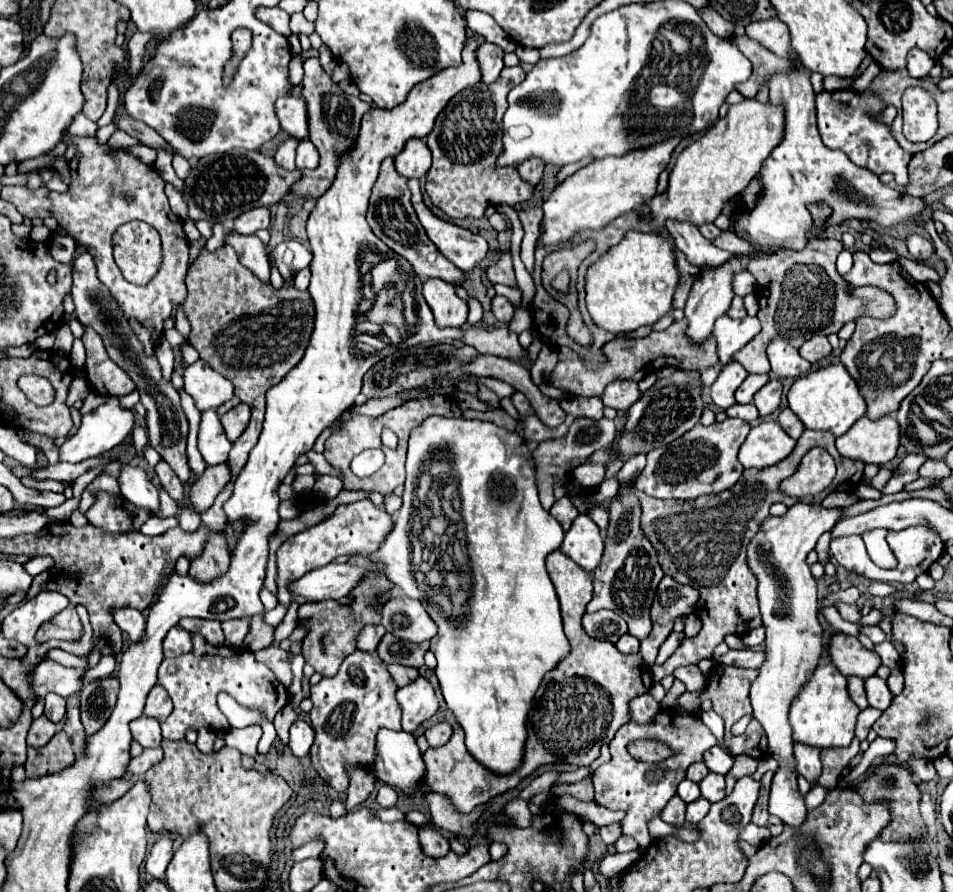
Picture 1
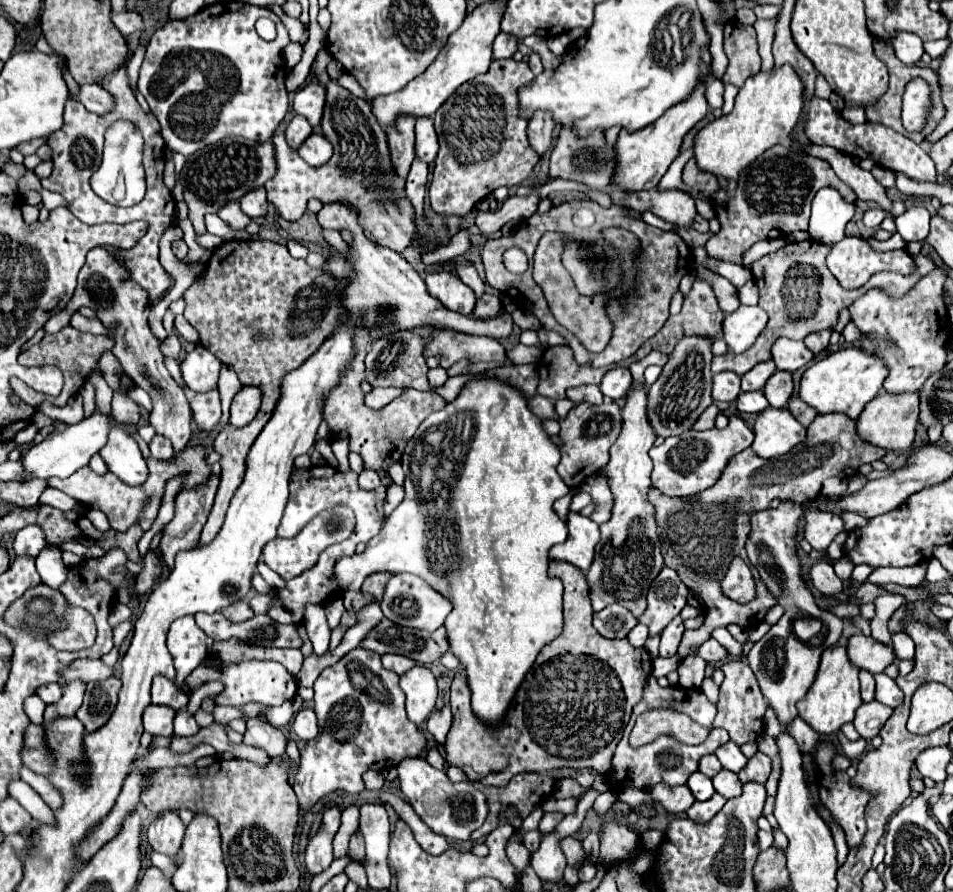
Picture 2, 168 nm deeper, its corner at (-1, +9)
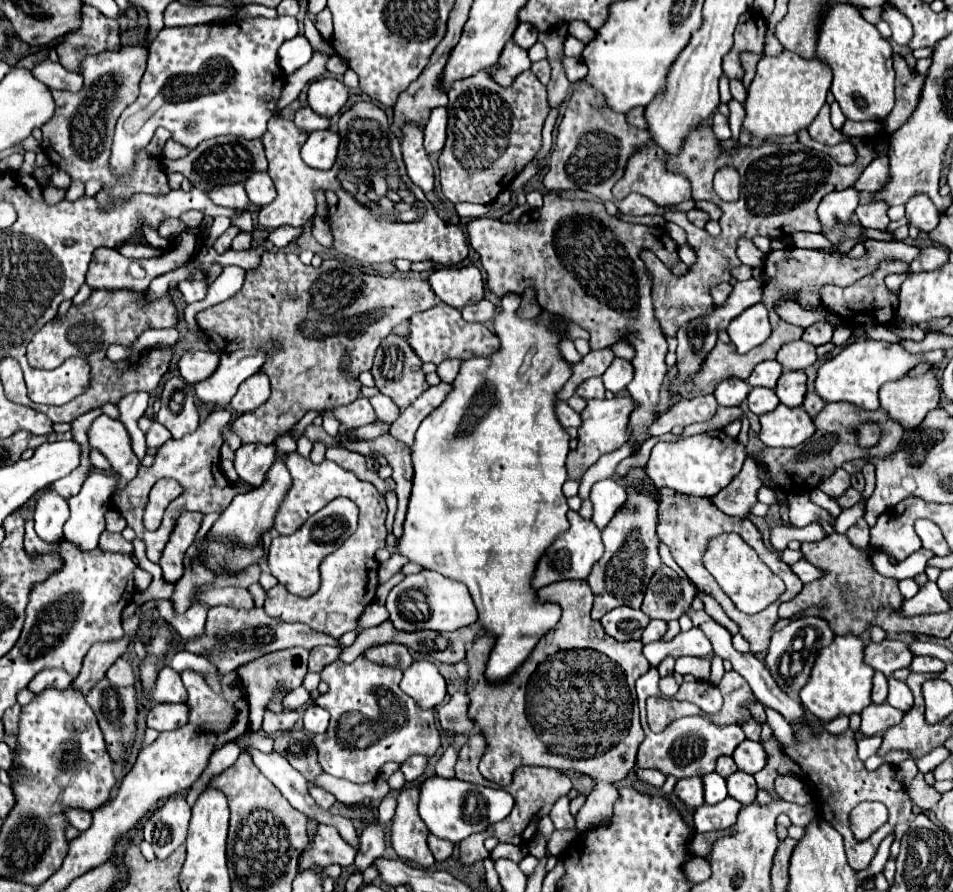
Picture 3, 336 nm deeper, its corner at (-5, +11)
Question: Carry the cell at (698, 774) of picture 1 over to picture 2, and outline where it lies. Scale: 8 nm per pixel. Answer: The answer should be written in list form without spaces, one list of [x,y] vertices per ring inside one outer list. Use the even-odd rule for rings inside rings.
[[[709,754],[709,756],[703,756],[701,758],[701,766],[699,766],[699,772],[703,772],[705,776],[709,776],[709,778],[713,778],[719,770],[721,770],[723,766],[717,762],[717,758],[713,756],[713,754]]]

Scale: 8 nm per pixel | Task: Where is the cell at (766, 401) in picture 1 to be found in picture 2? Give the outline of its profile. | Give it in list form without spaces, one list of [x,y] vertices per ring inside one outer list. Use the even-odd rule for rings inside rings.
[[[775,372],[771,380],[767,380],[767,386],[763,388],[765,398],[773,408],[787,408],[787,402],[793,394],[793,378],[789,372]]]

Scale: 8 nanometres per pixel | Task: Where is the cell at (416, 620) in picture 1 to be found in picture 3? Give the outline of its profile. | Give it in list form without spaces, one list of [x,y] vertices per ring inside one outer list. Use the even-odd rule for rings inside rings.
[[[421,570],[419,574],[405,576],[389,592],[385,606],[389,610],[389,620],[395,624],[395,628],[405,632],[413,632],[413,630],[451,632],[455,628],[473,624],[477,616],[477,610],[467,592],[467,586],[431,570]]]

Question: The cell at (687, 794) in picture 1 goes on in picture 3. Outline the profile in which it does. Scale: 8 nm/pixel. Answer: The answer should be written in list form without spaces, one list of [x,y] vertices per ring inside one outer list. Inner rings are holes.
[[[711,772],[711,774],[701,776],[701,780],[703,780],[703,790],[705,790],[705,802],[707,804],[717,804],[717,802],[727,798],[725,778],[721,778],[719,774]]]

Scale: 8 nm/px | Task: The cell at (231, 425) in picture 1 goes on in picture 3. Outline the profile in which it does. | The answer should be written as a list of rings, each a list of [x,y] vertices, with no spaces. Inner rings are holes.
[[[261,372],[253,374],[251,378],[247,378],[245,382],[241,382],[237,394],[231,400],[231,408],[237,414],[247,414],[257,410],[259,406],[263,406],[269,400],[269,380],[267,376],[263,376]]]

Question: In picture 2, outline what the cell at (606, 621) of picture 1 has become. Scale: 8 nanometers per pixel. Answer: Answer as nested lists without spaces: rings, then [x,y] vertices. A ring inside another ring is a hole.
[[[611,604],[605,610],[593,614],[593,628],[605,638],[627,638],[635,626],[637,618],[619,604]]]

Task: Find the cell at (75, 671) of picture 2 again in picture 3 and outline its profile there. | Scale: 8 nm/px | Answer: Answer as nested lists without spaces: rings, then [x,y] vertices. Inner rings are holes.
[[[119,658],[109,670],[107,670],[107,680],[115,686],[131,686],[137,682],[137,676],[131,668],[129,662],[125,662],[123,658]]]

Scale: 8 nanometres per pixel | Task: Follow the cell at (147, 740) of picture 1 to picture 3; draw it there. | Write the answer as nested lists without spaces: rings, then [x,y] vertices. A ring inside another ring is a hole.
[[[155,704],[147,716],[147,728],[153,728],[157,732],[175,730],[187,724],[187,720],[189,720],[187,704]]]

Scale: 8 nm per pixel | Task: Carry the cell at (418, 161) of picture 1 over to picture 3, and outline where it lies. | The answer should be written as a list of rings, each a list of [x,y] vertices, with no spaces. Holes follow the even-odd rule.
[[[435,108],[429,116],[429,122],[425,124],[425,150],[429,154],[441,152],[445,146],[445,128],[447,128],[447,110]]]

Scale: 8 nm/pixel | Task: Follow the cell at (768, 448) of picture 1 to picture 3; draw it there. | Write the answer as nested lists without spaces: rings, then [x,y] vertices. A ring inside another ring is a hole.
[[[779,404],[773,412],[763,414],[759,420],[761,420],[759,438],[765,446],[771,448],[799,446],[801,442],[809,440],[815,432],[813,420],[801,406],[787,408]]]

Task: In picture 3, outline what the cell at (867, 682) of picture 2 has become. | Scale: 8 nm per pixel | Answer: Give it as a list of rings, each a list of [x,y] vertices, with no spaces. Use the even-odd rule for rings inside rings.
[[[875,672],[873,676],[873,692],[871,692],[871,700],[873,702],[885,702],[887,698],[887,678],[881,672]]]

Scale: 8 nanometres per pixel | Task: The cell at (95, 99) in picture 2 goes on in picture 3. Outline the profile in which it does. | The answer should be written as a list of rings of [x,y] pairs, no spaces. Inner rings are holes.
[[[45,60],[33,68],[33,74],[37,80],[47,84],[53,90],[69,90],[69,92],[79,92],[83,88],[83,78],[75,72],[65,70],[59,62]]]

